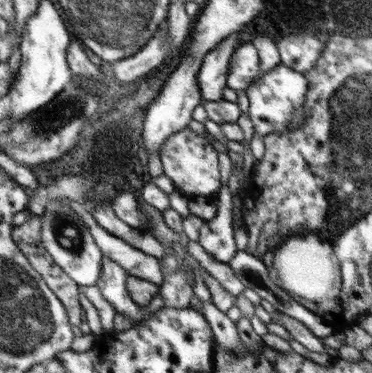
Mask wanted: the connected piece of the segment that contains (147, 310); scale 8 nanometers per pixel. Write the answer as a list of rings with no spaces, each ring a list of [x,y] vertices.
[[[104,257],[102,275],[98,279],[99,291],[102,297],[112,305],[115,313],[122,313],[132,319],[133,323],[139,323],[141,319],[147,319],[151,313],[162,308],[163,297],[157,293],[149,306],[135,304],[125,288],[127,273],[117,263]]]

